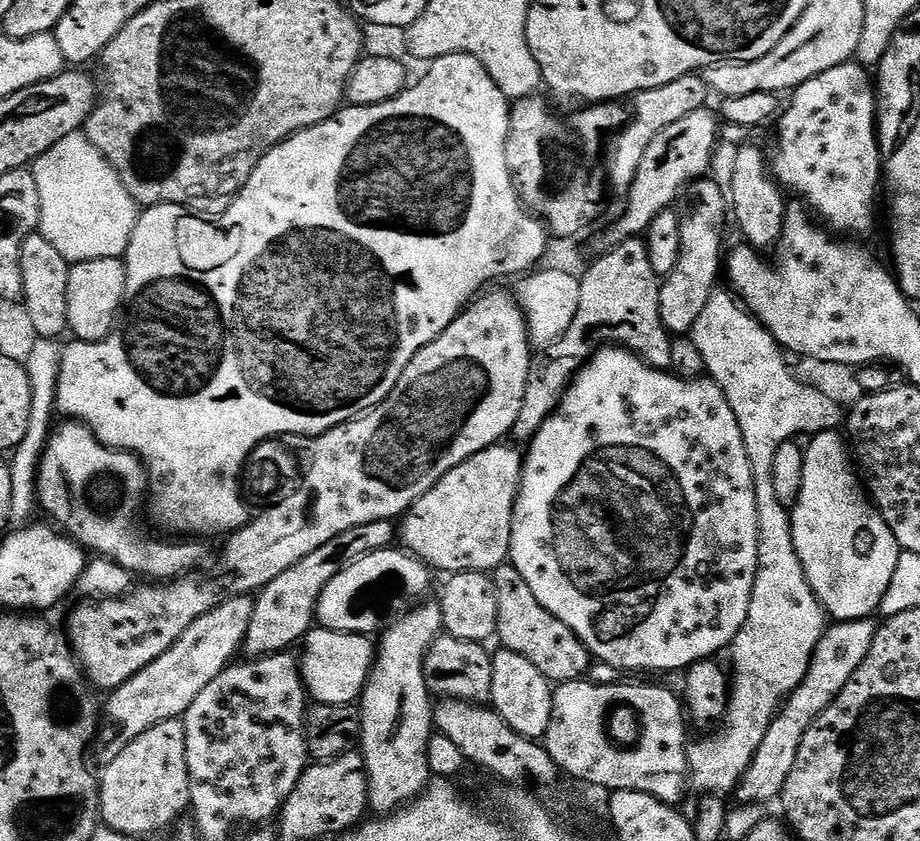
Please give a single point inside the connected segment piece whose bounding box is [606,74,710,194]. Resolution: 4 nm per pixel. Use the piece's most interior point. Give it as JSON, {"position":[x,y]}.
{"position":[652,110]}

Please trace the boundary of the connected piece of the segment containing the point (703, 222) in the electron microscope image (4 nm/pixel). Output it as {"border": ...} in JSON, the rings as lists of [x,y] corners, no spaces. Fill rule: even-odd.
{"border":[[[709,178],[692,181],[683,192],[678,201],[678,215],[680,217],[680,233],[682,246],[678,254],[678,266],[674,266],[672,273],[666,277],[660,286],[658,298],[658,314],[664,329],[670,334],[691,333],[694,322],[698,322],[698,314],[702,314],[710,294],[717,287],[716,275],[722,272],[722,252],[720,247],[724,244],[724,216],[726,220],[726,192],[719,188]]]}

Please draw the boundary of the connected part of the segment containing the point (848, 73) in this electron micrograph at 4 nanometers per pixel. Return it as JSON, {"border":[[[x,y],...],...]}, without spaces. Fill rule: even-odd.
{"border":[[[859,62],[822,70],[822,74],[810,78],[810,82],[791,93],[788,109],[785,112],[783,109],[775,121],[776,149],[772,156],[770,152],[772,179],[785,193],[797,192],[805,200],[807,211],[833,233],[853,232],[856,236],[864,236],[876,220],[876,191],[879,193],[882,188],[882,165],[880,140],[876,135],[878,92],[868,72],[869,69]]]}

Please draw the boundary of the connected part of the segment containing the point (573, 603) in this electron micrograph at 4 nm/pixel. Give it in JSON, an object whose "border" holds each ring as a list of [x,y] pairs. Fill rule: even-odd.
{"border":[[[609,346],[595,352],[588,360],[588,363],[580,369],[572,378],[571,384],[564,389],[560,403],[557,404],[555,412],[544,419],[536,435],[532,437],[523,453],[524,470],[520,474],[520,490],[516,493],[516,505],[512,515],[512,529],[510,530],[510,550],[508,555],[510,562],[526,578],[526,586],[534,590],[534,598],[550,614],[554,614],[588,647],[589,653],[596,660],[606,662],[610,666],[620,669],[621,673],[628,672],[676,672],[687,670],[699,660],[711,660],[717,654],[729,647],[732,639],[742,630],[742,622],[746,622],[746,614],[750,610],[750,594],[754,590],[754,578],[758,574],[758,502],[754,494],[754,474],[750,470],[750,458],[746,458],[746,446],[742,442],[742,430],[738,426],[738,418],[734,418],[734,410],[730,410],[730,402],[726,402],[726,396],[722,390],[710,378],[699,378],[694,380],[684,380],[682,377],[673,374],[663,368],[652,368],[645,360],[635,356],[633,352],[626,348]]]}

